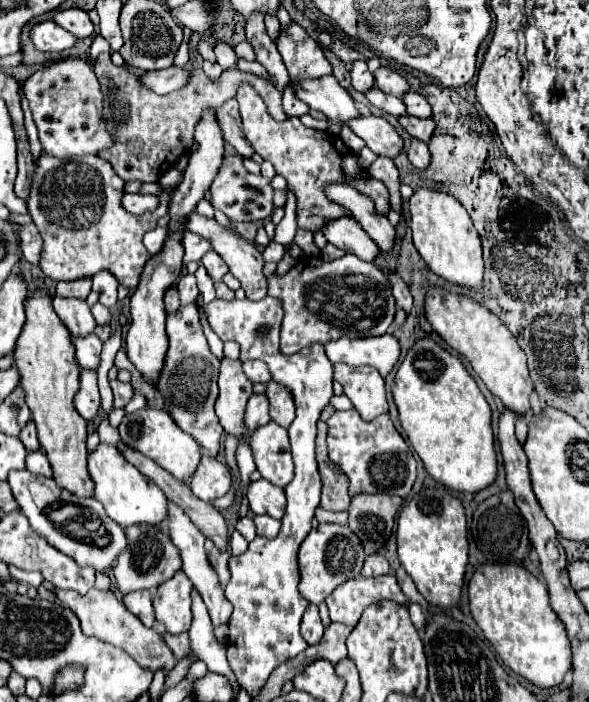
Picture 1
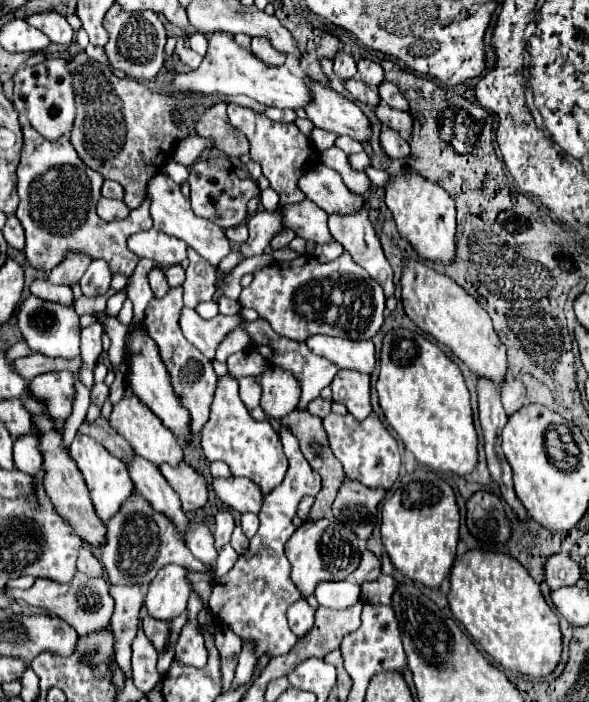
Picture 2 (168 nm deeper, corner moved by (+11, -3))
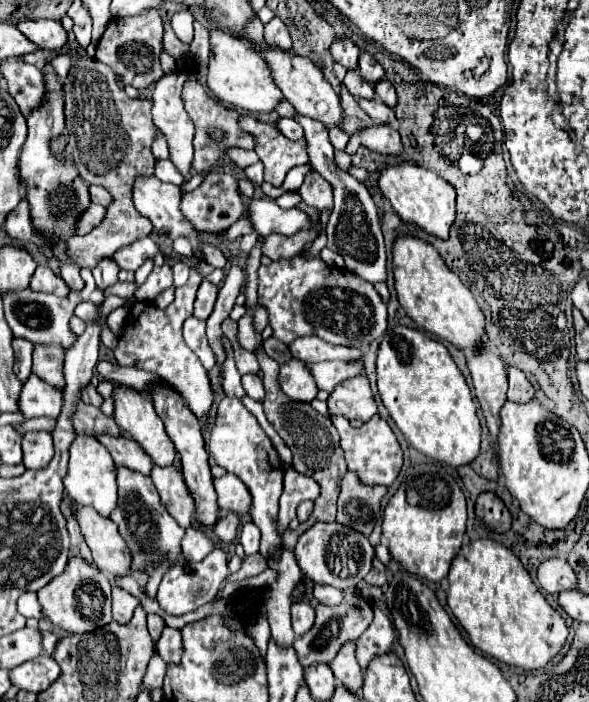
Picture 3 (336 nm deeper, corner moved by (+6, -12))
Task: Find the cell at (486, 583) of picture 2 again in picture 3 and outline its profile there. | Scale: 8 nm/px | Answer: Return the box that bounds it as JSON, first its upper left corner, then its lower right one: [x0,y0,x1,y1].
[446,540,566,670]

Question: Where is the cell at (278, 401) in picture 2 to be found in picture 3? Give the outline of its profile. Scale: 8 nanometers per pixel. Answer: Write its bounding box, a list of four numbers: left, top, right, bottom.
[280,358,318,402]

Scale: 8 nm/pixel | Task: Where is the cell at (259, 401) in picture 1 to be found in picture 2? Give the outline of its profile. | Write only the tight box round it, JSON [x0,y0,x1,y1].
[239,377,265,421]

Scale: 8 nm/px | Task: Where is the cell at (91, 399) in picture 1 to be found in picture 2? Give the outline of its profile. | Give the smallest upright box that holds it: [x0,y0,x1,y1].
[29,371,75,423]

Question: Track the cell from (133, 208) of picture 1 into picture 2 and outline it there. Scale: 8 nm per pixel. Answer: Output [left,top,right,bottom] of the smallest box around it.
[97,199,129,221]

